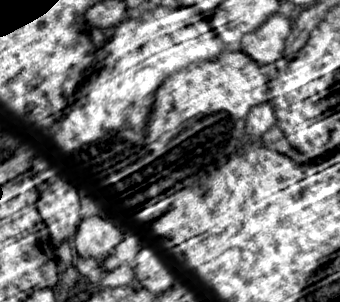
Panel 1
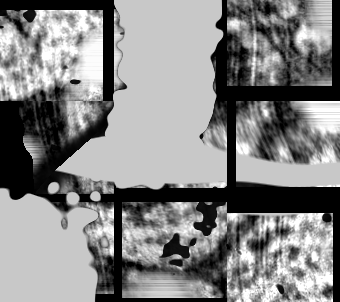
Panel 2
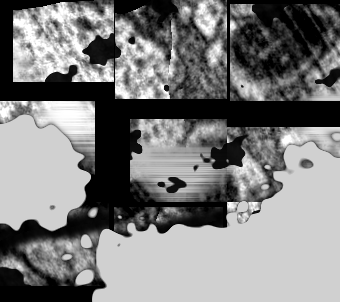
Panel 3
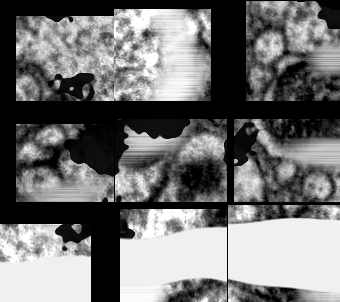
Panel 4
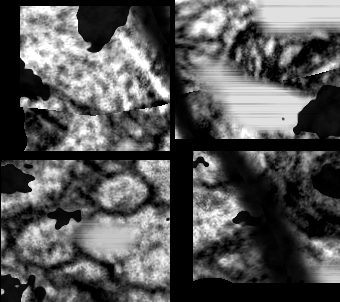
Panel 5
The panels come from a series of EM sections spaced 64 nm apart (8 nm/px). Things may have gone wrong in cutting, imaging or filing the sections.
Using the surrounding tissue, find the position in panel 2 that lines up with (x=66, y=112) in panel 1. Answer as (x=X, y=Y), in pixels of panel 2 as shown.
(x=233, y=238)

